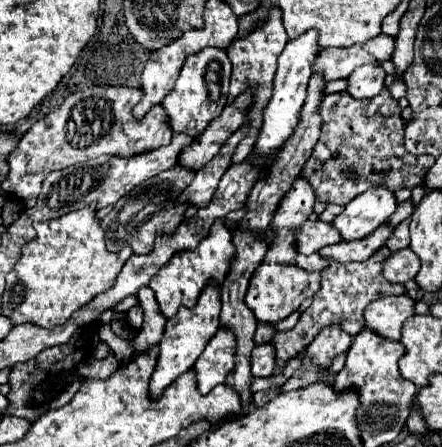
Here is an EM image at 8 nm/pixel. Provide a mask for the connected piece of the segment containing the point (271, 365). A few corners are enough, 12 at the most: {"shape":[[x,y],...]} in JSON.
{"shape":[[255,346],[251,354],[253,376],[275,372],[275,346]]}

